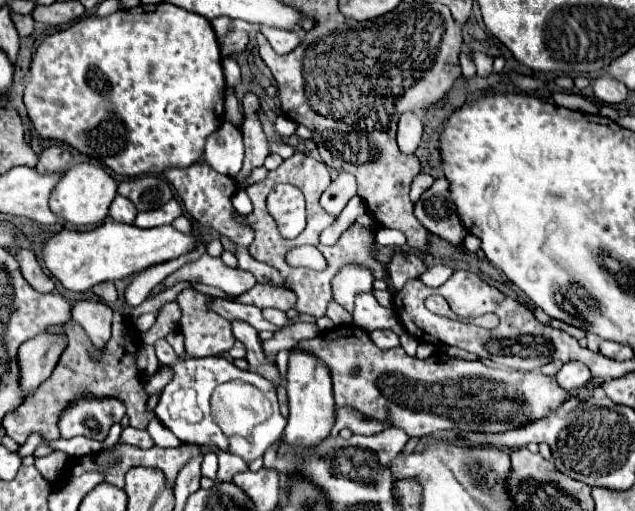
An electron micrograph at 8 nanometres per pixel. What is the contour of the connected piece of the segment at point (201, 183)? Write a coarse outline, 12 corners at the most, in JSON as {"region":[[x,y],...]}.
{"region":[[204,161],[164,175],[186,211],[236,245],[240,269],[258,283],[286,285],[276,269],[252,259],[254,229],[238,219],[236,179]]}

